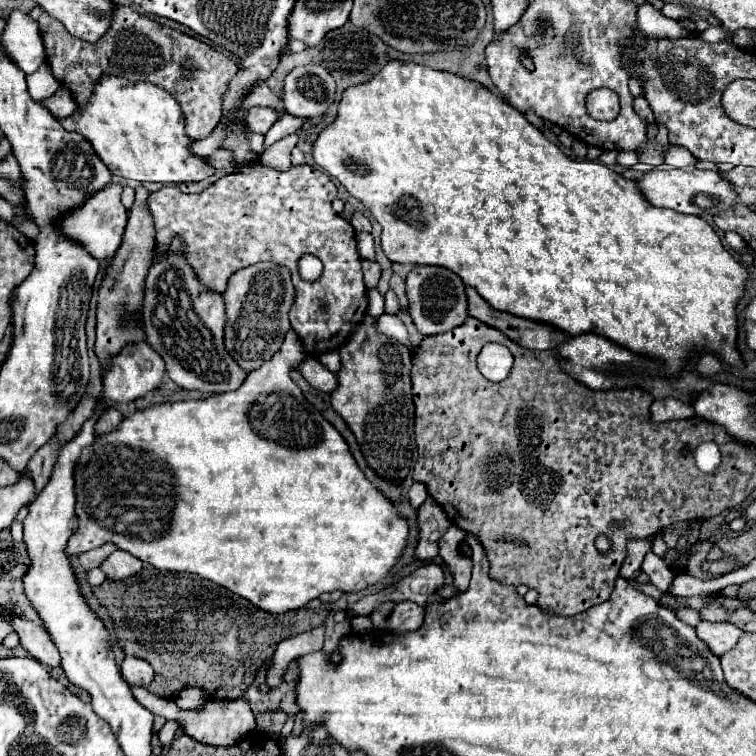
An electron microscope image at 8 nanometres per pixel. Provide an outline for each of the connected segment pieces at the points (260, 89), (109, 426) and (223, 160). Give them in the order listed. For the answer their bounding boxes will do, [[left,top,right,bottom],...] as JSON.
[[242,82,286,114],[94,406,122,434],[206,150,234,172]]

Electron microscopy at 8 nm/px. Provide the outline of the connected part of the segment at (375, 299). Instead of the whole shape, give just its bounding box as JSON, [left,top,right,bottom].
[368,290,384,316]

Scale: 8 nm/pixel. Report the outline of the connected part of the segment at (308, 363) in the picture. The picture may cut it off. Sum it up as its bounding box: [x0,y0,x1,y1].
[296,358,336,392]

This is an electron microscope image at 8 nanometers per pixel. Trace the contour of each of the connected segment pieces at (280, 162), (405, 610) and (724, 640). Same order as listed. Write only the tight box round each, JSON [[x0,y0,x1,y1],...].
[[260,134,298,170],[386,602,424,634],[696,622,744,656]]

